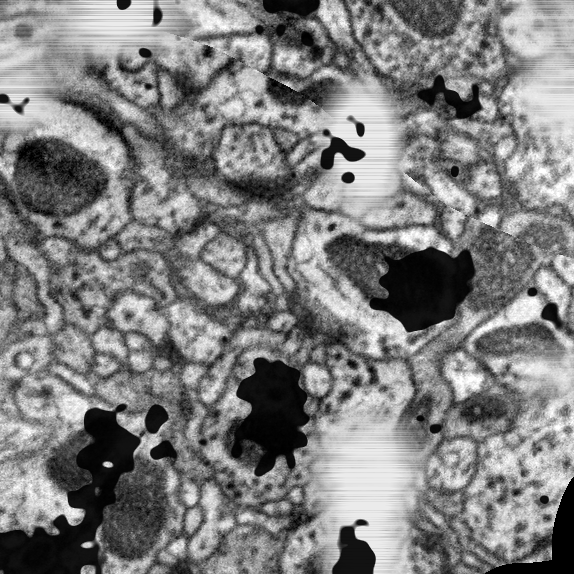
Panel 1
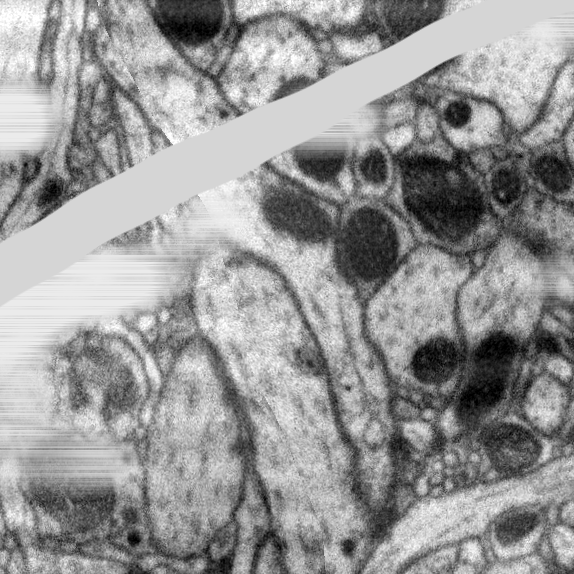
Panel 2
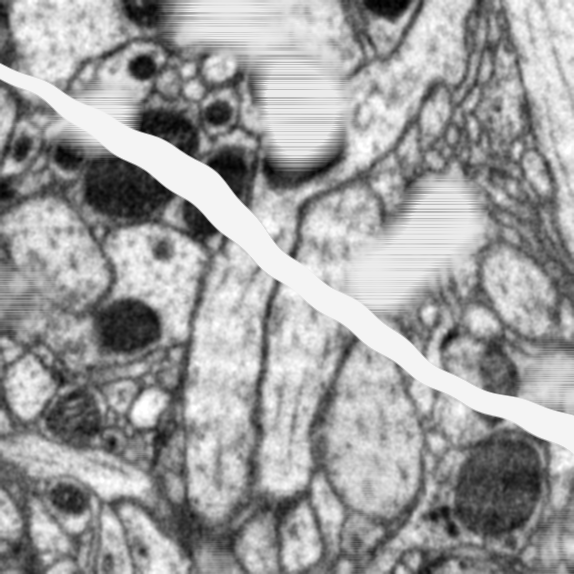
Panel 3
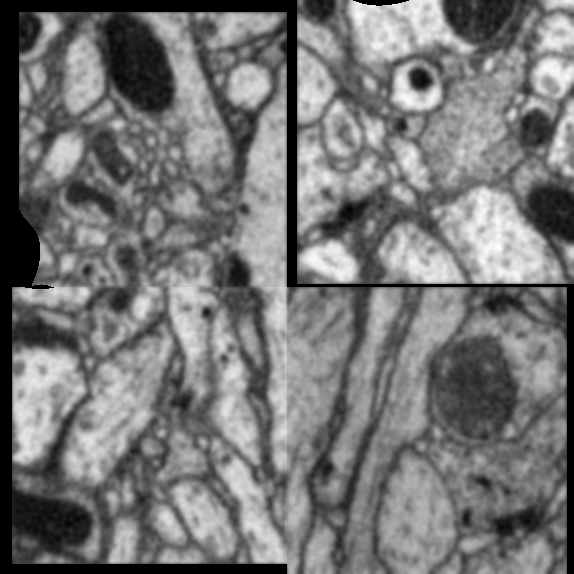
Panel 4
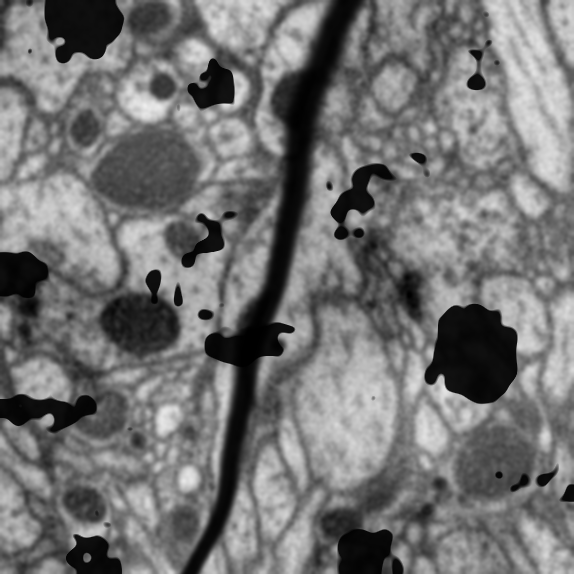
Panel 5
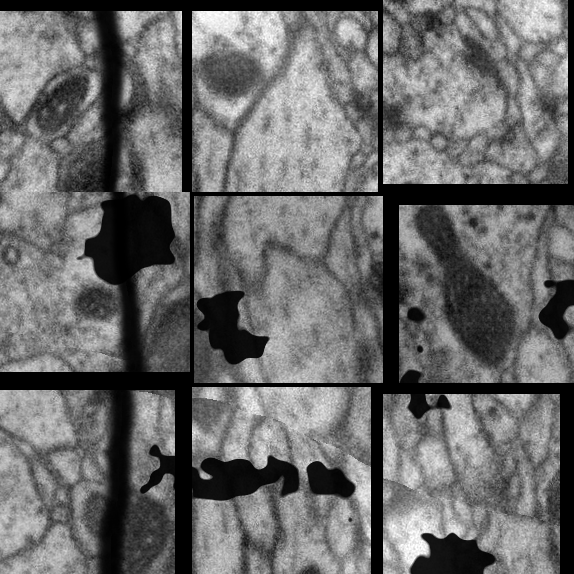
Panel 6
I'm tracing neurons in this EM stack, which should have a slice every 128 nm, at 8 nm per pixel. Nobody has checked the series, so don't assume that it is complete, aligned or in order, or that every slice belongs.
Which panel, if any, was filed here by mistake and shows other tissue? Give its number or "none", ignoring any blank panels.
1

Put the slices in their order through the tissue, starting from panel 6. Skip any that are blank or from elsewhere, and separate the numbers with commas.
6, 5, 3, 2, 4

